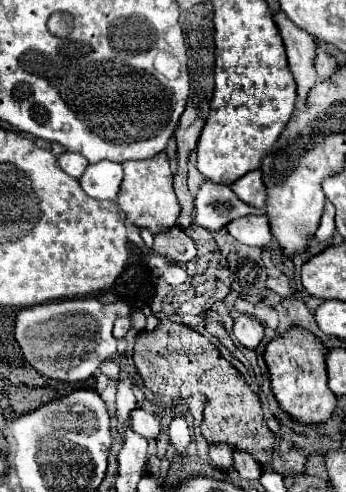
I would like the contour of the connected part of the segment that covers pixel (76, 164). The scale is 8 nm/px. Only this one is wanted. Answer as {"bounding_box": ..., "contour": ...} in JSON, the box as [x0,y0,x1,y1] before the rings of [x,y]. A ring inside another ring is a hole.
{"bounding_box":[58,151,88,179],"contour":[[[70,151],[62,153],[62,155],[58,157],[58,163],[60,163],[60,167],[62,167],[70,177],[74,177],[74,179],[80,179],[80,175],[84,173],[84,169],[86,169],[86,165],[88,165],[88,161],[86,161],[80,153],[70,153]]]}

